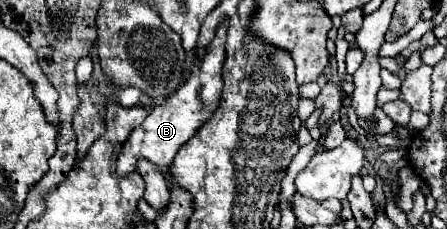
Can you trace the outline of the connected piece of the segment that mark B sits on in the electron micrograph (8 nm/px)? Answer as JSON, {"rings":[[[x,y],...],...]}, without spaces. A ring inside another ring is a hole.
{"rings":[[[223,21],[217,27],[215,39],[209,43],[207,47],[207,55],[199,61],[195,59],[193,63],[193,71],[187,77],[185,85],[167,101],[163,101],[161,105],[157,105],[147,119],[143,121],[141,127],[137,127],[127,145],[123,145],[123,151],[119,153],[117,159],[117,173],[121,175],[129,175],[133,171],[137,171],[137,161],[139,157],[147,159],[149,163],[153,163],[161,173],[165,173],[173,161],[173,157],[177,155],[177,151],[199,131],[199,127],[203,123],[209,121],[209,117],[213,115],[217,103],[219,103],[219,95],[221,95],[221,87],[223,87],[223,79],[221,79],[221,67],[223,67],[223,59],[225,59],[225,31],[227,31],[227,21]]]}

